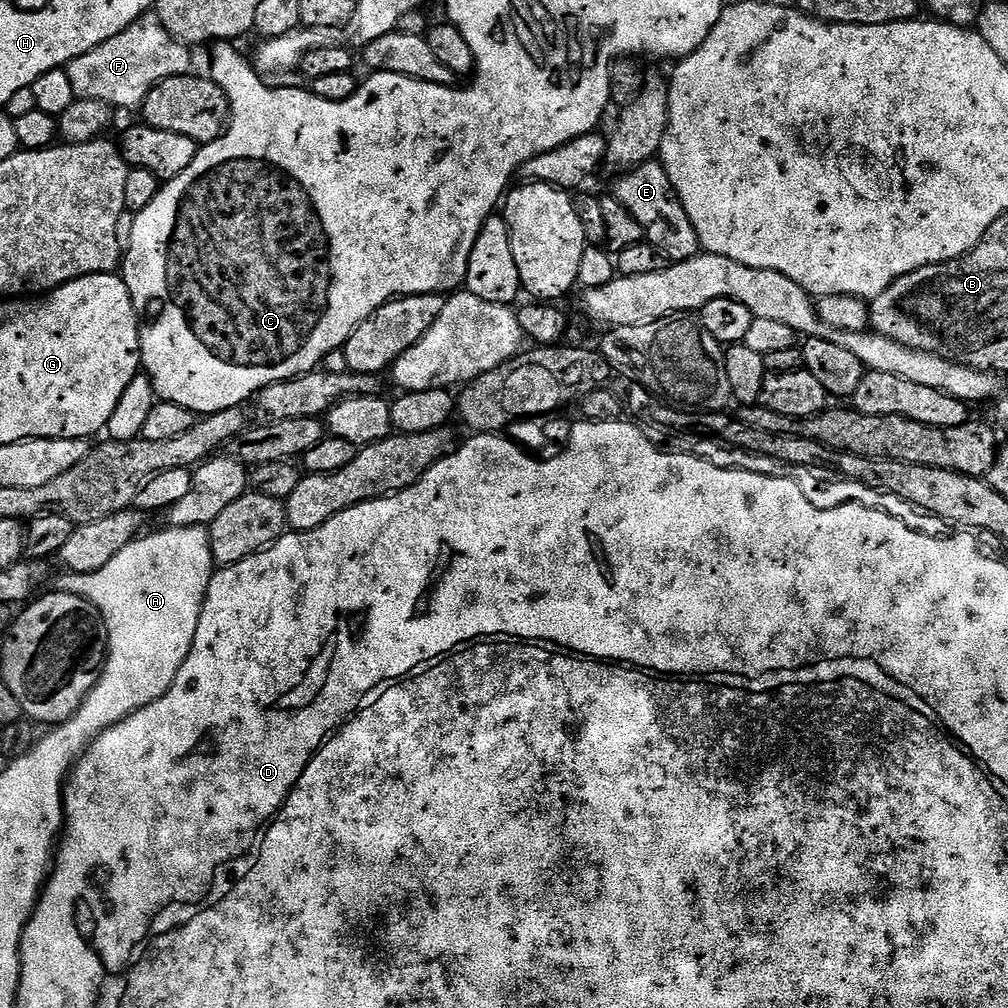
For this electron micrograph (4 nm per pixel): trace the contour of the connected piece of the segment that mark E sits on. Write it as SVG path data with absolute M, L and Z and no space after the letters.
M659 162L639 164L636 168L627 169L623 174L617 176L620 177L616 180L614 194L618 198L618 202L622 202L622 206L626 206L626 210L630 210L630 214L634 214L635 220L638 221L638 226L642 226L644 239L647 243L654 245L662 255L668 257L669 261L672 262L689 260L701 255L702 249L698 234L694 230L694 226L690 222L690 218L686 214L686 210L682 206L678 194L674 190L674 186L666 174L663 164Z

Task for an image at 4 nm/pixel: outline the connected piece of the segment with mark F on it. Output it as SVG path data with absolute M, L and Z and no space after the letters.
M145 14L120 34L94 46L94 50L74 57L66 65L66 71L77 98L106 101L118 110L139 109L154 86L171 76L186 76L193 71L192 56L188 52L191 52L189 45L175 40L155 14Z

